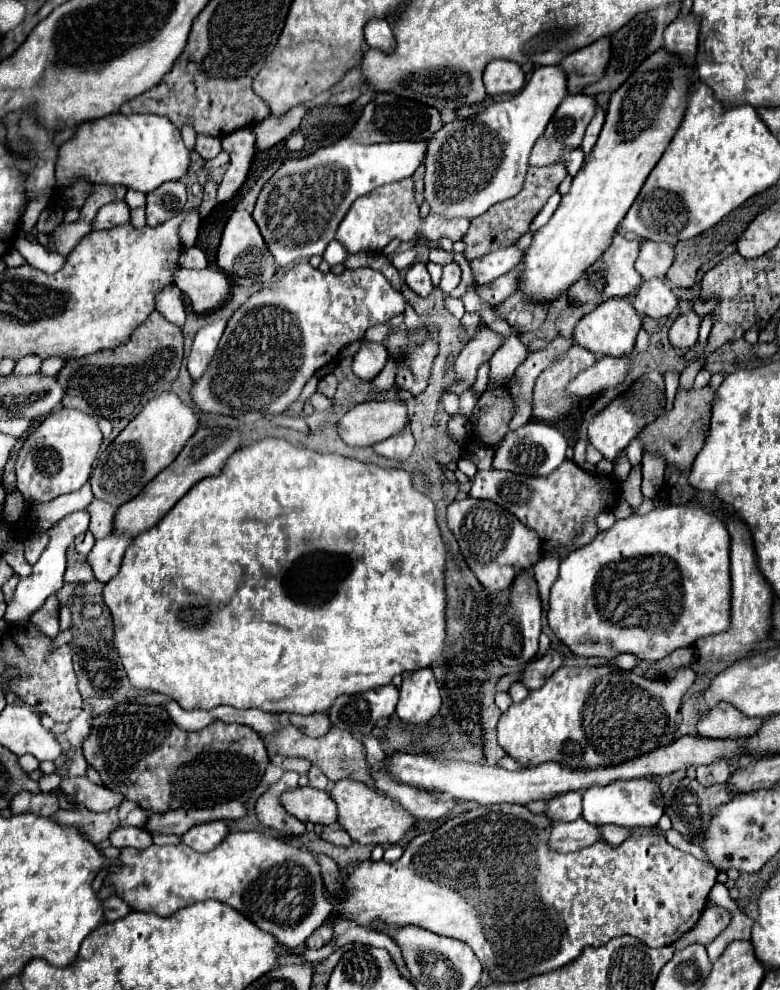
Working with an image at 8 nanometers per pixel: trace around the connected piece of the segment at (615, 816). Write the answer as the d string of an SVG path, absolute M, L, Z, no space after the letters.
M628 779L616 781L608 787L590 787L584 791L584 813L582 817L592 825L620 825L620 827L654 827L664 815L662 791L656 781L650 779Z

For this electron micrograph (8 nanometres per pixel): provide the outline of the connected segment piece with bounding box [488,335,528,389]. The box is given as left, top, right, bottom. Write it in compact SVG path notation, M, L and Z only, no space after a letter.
M516 335L508 337L502 343L502 347L490 359L490 383L488 383L488 389L502 387L502 379L506 379L508 375L512 375L516 371L516 367L526 357L528 357L528 351L522 345L522 341Z

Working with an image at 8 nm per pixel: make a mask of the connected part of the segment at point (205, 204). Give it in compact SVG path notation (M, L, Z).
M206 181L204 195L202 195L202 203L198 207L200 217L206 217L214 209L214 205L216 205L216 189L218 189L218 185L214 181Z

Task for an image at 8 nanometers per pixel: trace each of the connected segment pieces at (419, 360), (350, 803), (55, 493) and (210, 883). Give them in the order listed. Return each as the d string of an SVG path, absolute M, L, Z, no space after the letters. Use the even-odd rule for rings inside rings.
M396 333L388 337L388 353L390 357L398 359L398 375L396 385L400 389L410 391L412 395L418 395L426 389L430 379L432 363L438 355L438 343L434 337L430 337L424 345L410 345L408 333Z
M340 779L334 783L330 797L338 807L338 823L352 837L352 841L362 845L394 845L404 833L414 825L414 817L390 797L382 795L368 785L354 779Z
M60 409L56 413L50 413L28 437L18 453L18 491L32 505L46 503L64 493L78 491L90 479L94 459L100 451L100 443L102 433L94 417L76 409Z
M238 831L230 833L216 849L208 853L198 853L194 849L188 849L184 843L178 845L150 845L148 849L132 849L124 847L120 849L118 859L110 865L110 871L104 879L104 885L110 885L114 893L132 905L134 911L144 913L156 913L160 917L174 915L178 909L186 905L194 905L198 901L216 899L220 903L226 903L246 915L250 921L254 921L262 931L268 931L276 937L278 943L294 949L306 941L308 935L312 935L332 913L332 903L326 897L324 883L320 877L320 867L314 859L314 855L306 849L300 849L286 839L266 837L258 831Z

